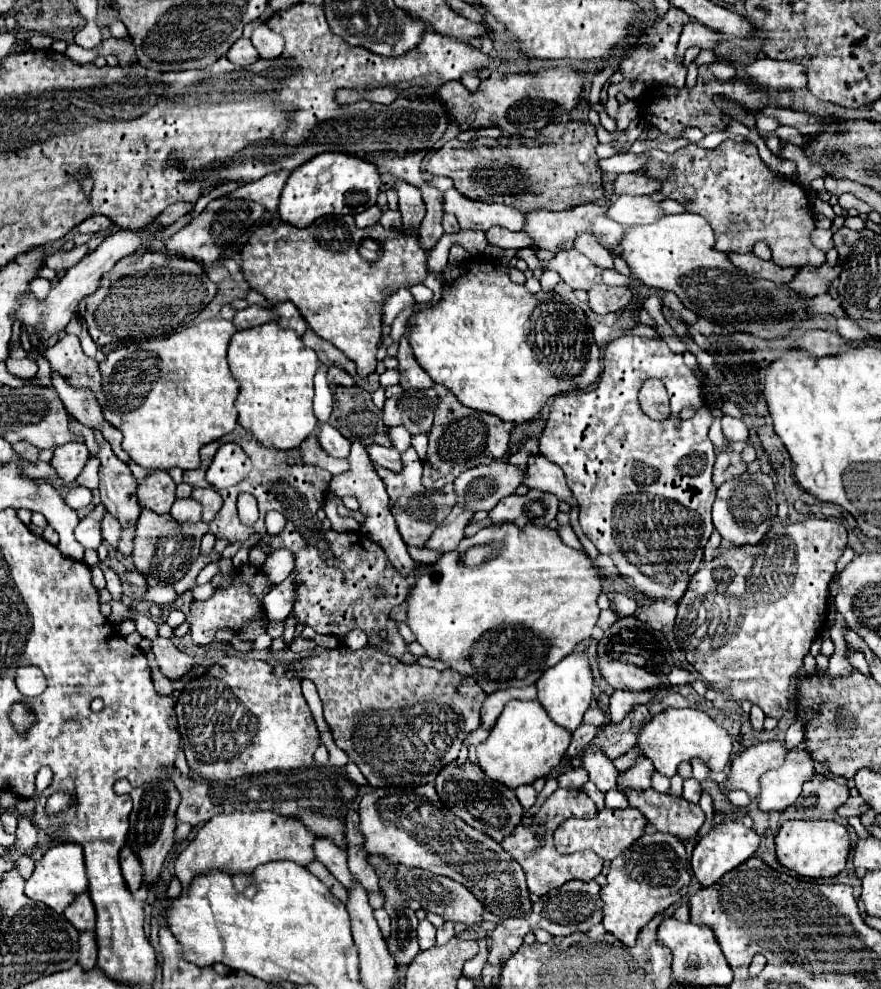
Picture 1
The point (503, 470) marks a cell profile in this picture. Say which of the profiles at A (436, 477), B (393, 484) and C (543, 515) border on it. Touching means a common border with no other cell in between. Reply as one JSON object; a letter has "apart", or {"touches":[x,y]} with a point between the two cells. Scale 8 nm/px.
{"A":{"touches":[477,466]},"B":{"touches":[454,493]},"C":{"touches":[500,500]}}

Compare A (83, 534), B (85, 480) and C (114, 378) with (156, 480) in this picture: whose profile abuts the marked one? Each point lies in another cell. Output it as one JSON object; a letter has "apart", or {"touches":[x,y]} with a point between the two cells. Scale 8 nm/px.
{"A":"apart","B":"apart","C":{"touches":[159,469]}}

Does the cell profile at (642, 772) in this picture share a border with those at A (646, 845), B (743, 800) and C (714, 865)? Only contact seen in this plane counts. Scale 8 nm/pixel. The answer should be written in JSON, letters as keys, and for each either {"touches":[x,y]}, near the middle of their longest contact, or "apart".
{"A":"apart","B":"apart","C":"apart"}

